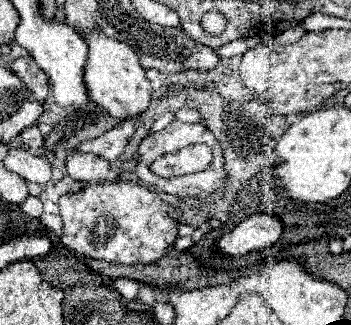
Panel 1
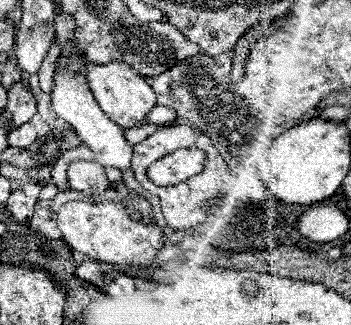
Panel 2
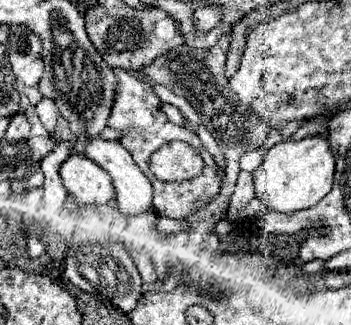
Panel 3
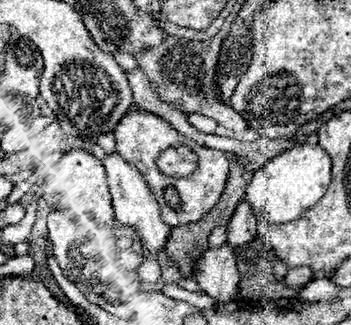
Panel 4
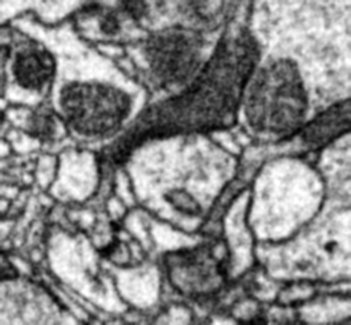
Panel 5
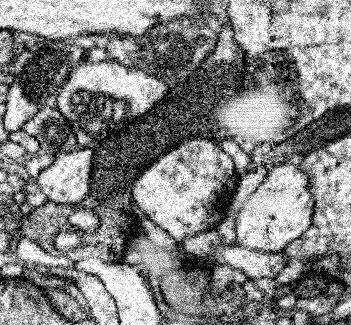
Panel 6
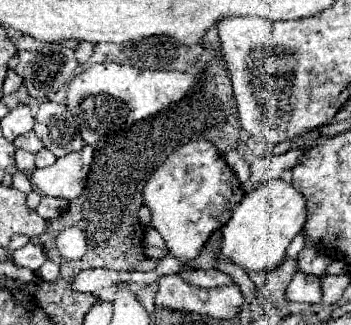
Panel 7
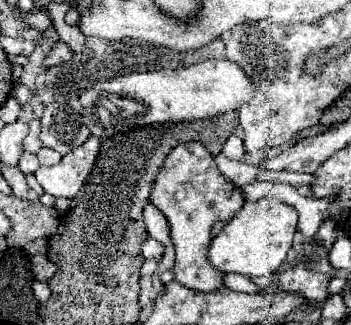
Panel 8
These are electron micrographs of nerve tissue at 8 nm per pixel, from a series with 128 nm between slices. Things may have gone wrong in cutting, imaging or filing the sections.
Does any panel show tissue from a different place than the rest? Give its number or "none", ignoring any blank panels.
none

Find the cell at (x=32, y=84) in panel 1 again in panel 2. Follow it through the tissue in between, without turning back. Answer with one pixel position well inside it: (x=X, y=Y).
(x=22, y=103)

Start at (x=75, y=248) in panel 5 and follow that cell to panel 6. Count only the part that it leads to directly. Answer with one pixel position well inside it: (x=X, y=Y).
(x=104, y=311)

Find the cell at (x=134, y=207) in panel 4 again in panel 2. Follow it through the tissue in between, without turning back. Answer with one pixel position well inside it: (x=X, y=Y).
(x=72, y=99)

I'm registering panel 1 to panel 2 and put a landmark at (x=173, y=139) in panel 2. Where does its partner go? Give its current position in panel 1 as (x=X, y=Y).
(x=175, y=135)

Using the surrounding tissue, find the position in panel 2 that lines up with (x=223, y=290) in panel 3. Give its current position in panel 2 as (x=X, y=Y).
(x=220, y=287)

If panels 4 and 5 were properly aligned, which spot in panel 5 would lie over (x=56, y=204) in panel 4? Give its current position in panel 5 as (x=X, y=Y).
(x=52, y=202)

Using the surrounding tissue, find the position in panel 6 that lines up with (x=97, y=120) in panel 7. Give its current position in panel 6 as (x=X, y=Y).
(x=97, y=120)

